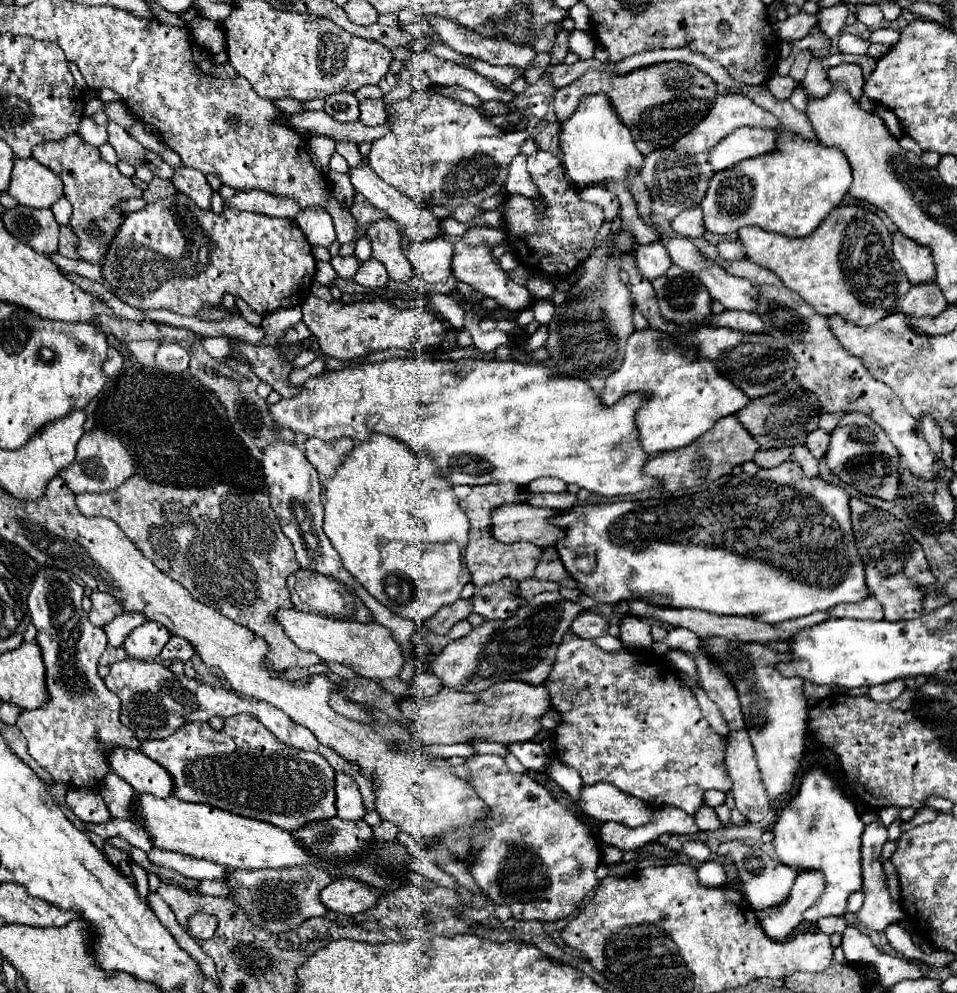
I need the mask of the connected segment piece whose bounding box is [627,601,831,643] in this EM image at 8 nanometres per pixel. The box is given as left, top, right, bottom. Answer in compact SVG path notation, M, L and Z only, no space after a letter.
M627 601L629 603L629 613L635 617L655 617L663 623L675 625L675 627L685 627L691 629L693 633L697 633L701 639L707 637L723 637L729 641L743 641L743 643L769 643L769 641L787 641L789 637L797 635L799 631L817 625L819 621L827 621L831 619L829 613L813 613L807 617L797 617L797 619L787 619L783 623L763 623L763 621L755 621L751 617L735 617L735 615L713 615L713 613L703 613L697 609L655 609L655 605L643 605L643 601Z

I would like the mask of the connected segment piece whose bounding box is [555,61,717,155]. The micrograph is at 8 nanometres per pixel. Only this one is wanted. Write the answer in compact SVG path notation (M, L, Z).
M655 63L625 75L591 69L555 93L555 113L559 121L567 121L567 117L579 107L579 101L593 93L605 93L609 97L619 121L631 129L637 149L643 155L673 145L681 135L691 131L699 119L709 113L709 105L717 97L715 81L687 63Z

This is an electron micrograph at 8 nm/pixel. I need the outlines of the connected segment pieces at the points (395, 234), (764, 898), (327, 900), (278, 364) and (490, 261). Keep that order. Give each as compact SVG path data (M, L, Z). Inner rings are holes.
M383 217L367 225L365 235L373 247L373 259L381 261L393 281L409 281L413 271L401 251L401 231L395 231L395 221Z
M731 841L727 845L731 847L729 853L733 857L733 863L737 865L737 871L739 871L741 883L743 883L743 895L755 911L763 911L767 907L773 907L773 905L777 905L789 897L789 891L795 883L795 877L799 875L795 869L775 863L767 853L753 853L751 847L747 847L739 841Z
M335 879L321 891L321 903L337 913L345 915L357 915L375 905L379 899L379 889L371 889L369 885L363 885L363 881L349 879Z
M239 339L239 349L241 349L241 355L245 359L249 359L255 375L269 383L275 391L279 391L283 397L295 397L301 387L289 387L287 379L289 379L289 373L293 371L291 363L285 361L275 347L271 345L263 345L263 347L257 347L257 345L251 345L251 343L245 343Z
M457 241L455 243L455 251L453 251L453 261L451 261L451 269L453 269L453 275L463 281L463 283L469 283L475 287L475 291L487 295L487 297L493 297L495 301L499 301L499 305L503 305L505 309L525 309L531 301L531 295L527 291L525 285L517 285L509 279L509 275L501 269L499 265L499 259L495 259L491 255L491 247L487 243L477 243L477 245L467 245L465 241Z

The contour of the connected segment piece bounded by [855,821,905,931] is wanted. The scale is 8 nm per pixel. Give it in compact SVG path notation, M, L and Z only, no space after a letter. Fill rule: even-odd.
M875 821L875 823L865 827L865 831L863 831L863 849L861 849L861 853L863 853L863 893L865 893L865 903L855 913L855 917L857 917L857 923L861 923L863 927L873 929L873 931L885 931L889 925L899 923L905 917L905 909L901 907L899 901L895 901L889 895L889 889L887 889L887 877L885 877L883 863L881 863L881 849L883 849L885 841L887 841L887 827L881 821Z

